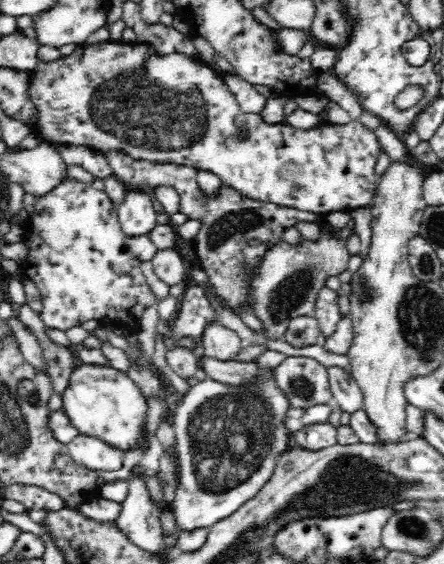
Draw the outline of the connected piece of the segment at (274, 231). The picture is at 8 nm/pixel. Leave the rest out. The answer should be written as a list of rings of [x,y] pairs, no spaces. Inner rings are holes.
[[[116,151],[106,152],[105,156],[116,179],[130,189],[144,192],[143,187],[152,187],[154,190],[170,187],[179,193],[179,211],[201,221],[200,231],[192,239],[195,244],[196,265],[206,273],[216,295],[224,299],[226,306],[234,312],[238,309],[247,309],[243,277],[239,273],[242,261],[252,264],[258,261],[264,250],[280,241],[286,227],[296,226],[298,221],[316,223],[321,219],[319,214],[302,211],[298,207],[250,199],[225,185],[215,194],[204,196],[197,185],[197,169],[187,165],[135,160],[124,152]]]

